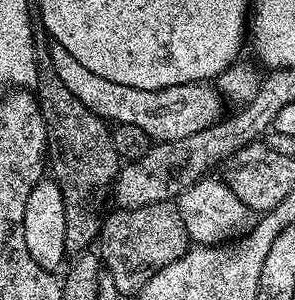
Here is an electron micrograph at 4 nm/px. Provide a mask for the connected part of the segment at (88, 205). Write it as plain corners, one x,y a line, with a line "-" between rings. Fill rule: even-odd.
38,35
34,38
38,68
36,96
38,106
42,109
42,118
46,121
49,140
58,144
58,153
49,154
48,165
54,168
52,177
62,189
66,205
66,252
77,255
87,252
93,246
90,244
99,240
104,217
98,214
98,204
105,193
107,196
111,192
114,180
118,177
120,158
116,147
110,142
111,126
84,107
84,103
80,103
80,99
76,99
76,95
72,95
72,91
60,83
60,75
56,75
56,67
52,67
51,44
49,36

